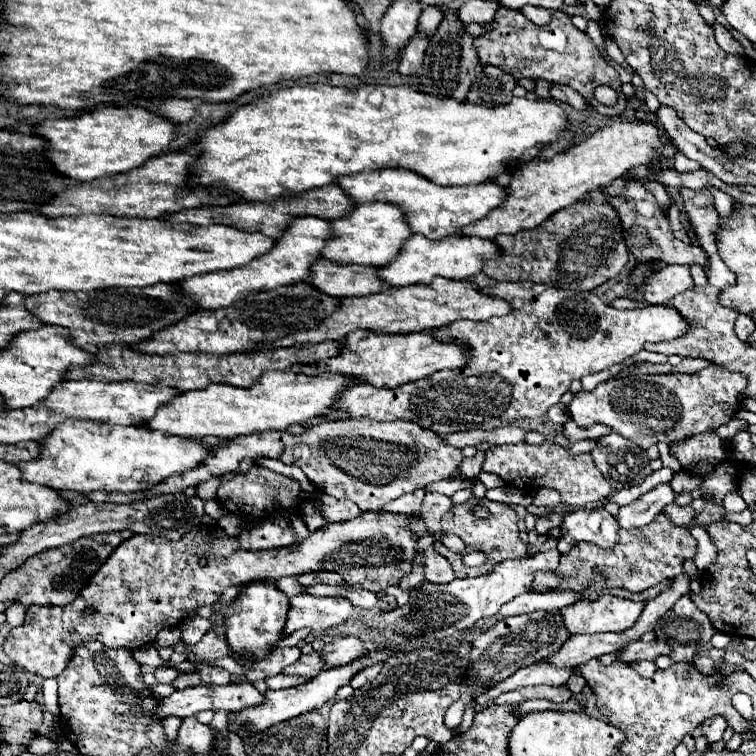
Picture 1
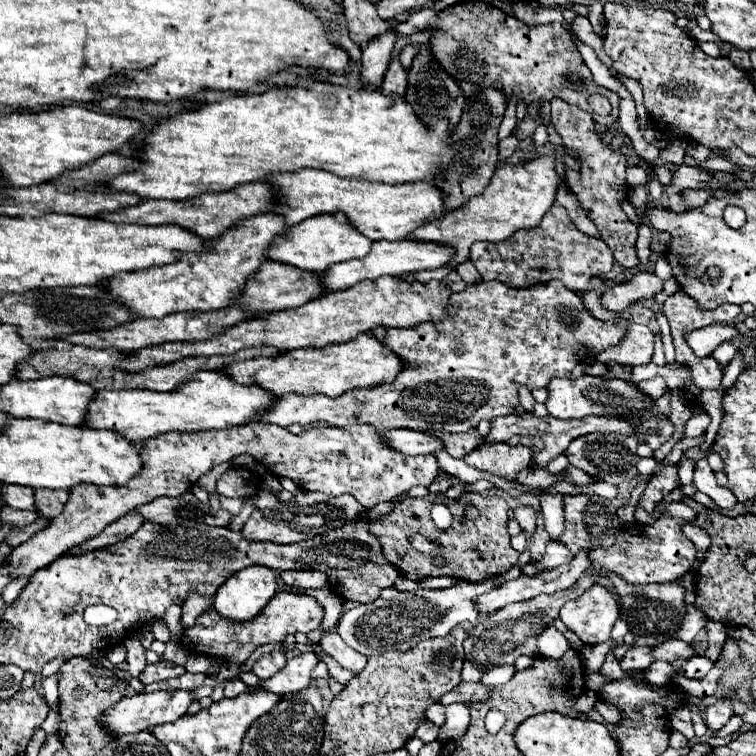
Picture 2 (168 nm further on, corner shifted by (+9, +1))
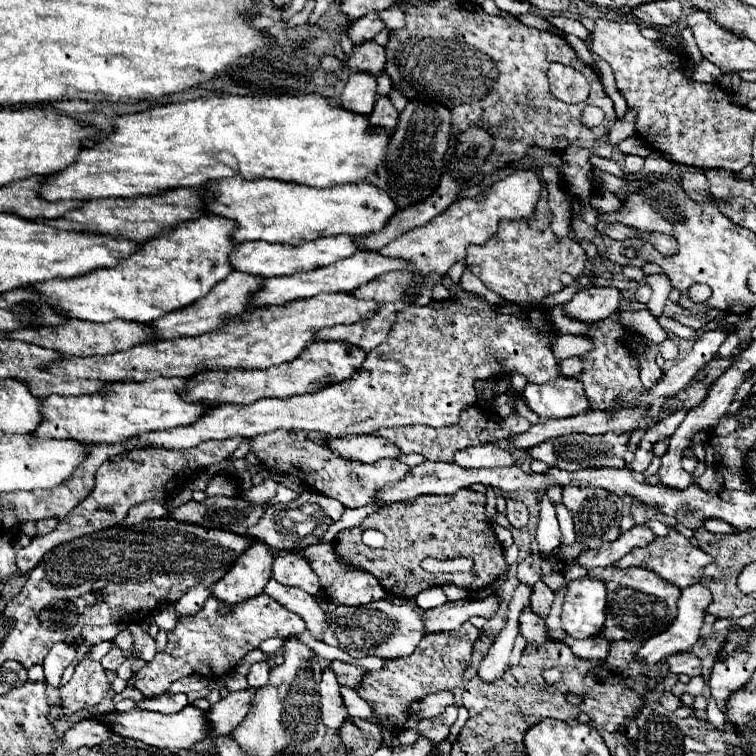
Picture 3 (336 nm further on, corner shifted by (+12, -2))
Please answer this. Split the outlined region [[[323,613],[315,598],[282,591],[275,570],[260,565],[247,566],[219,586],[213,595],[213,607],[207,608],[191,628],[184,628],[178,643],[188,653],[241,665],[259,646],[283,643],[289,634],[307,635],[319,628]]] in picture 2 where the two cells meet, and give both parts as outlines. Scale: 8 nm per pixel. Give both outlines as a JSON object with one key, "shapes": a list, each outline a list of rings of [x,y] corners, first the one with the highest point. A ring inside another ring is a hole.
{"shapes":[[[[260,565],[247,566],[247,569],[239,570],[239,573],[230,576],[222,586],[219,586],[213,595],[213,608],[221,617],[238,622],[248,622],[250,618],[256,618],[267,602],[280,590],[281,581],[275,570]]],[[[277,591],[267,602],[256,618],[248,622],[238,622],[221,617],[215,608],[207,608],[191,628],[184,628],[178,641],[188,653],[201,654],[210,658],[220,658],[226,663],[243,664],[259,646],[283,643],[289,634],[309,634],[319,628],[323,620],[324,609],[315,598],[293,592]]]]}

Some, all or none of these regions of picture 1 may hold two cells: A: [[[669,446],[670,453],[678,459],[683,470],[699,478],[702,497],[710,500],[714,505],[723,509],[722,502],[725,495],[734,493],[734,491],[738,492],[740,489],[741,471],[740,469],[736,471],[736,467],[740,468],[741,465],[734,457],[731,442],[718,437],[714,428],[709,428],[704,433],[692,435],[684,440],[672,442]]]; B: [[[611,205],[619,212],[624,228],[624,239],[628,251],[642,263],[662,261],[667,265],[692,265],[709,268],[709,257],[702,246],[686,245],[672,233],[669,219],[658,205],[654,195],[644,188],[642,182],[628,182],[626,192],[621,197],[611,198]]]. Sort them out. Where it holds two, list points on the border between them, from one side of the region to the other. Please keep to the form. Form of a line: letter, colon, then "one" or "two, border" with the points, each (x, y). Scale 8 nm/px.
A: one
B: one

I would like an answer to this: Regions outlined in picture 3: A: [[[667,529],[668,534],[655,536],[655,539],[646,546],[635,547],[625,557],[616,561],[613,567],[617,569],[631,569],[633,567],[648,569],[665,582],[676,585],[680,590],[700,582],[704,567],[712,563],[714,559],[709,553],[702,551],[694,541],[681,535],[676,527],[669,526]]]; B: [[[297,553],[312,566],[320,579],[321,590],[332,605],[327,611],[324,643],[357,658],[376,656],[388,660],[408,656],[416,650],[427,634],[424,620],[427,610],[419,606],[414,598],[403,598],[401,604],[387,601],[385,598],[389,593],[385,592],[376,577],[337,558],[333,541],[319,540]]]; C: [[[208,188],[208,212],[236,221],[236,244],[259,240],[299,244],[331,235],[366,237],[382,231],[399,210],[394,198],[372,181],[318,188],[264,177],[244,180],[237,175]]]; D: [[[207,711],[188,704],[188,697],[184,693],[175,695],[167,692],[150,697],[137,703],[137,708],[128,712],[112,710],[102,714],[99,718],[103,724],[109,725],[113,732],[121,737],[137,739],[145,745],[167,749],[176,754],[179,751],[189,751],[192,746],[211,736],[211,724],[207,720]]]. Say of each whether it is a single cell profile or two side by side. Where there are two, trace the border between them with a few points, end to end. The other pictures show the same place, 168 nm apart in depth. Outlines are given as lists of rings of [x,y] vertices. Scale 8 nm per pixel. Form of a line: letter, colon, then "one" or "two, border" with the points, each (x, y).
A: one
B: two, border (384, 599), (380, 598), (363, 605), (332, 606)
C: one
D: two, border (188, 705), (173, 713), (161, 713), (137, 707)

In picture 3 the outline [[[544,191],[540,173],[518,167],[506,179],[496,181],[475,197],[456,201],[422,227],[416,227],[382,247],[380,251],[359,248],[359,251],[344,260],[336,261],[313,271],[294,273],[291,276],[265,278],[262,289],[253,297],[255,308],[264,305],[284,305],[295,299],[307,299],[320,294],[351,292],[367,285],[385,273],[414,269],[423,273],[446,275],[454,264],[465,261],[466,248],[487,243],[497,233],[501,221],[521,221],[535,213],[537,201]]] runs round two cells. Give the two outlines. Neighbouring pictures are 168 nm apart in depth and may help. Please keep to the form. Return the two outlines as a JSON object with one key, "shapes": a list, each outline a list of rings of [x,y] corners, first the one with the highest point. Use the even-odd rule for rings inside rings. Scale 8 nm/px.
{"shapes":[[[[518,167],[506,179],[496,181],[475,197],[464,197],[456,201],[422,227],[416,227],[397,237],[394,241],[382,247],[381,254],[388,257],[403,258],[408,261],[407,269],[423,273],[438,273],[446,275],[454,264],[465,261],[466,248],[470,245],[487,243],[497,233],[501,221],[521,221],[535,213],[537,201],[544,191],[544,182],[540,173]]],[[[359,248],[359,251],[344,260],[336,261],[325,267],[318,267],[313,271],[294,273],[291,276],[265,278],[262,289],[253,297],[255,308],[264,305],[284,305],[295,299],[307,299],[320,294],[334,294],[338,292],[351,292],[367,285],[370,281],[385,273],[404,271],[408,268],[408,261],[398,257],[388,257],[380,251]]]]}

